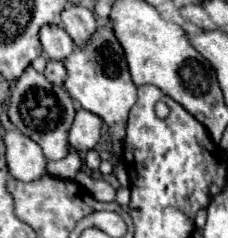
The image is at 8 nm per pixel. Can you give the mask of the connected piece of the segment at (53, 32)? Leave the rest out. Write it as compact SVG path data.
M44 26L40 30L40 42L44 46L44 54L50 60L60 60L64 62L72 54L72 38L64 32L64 28L58 26Z

